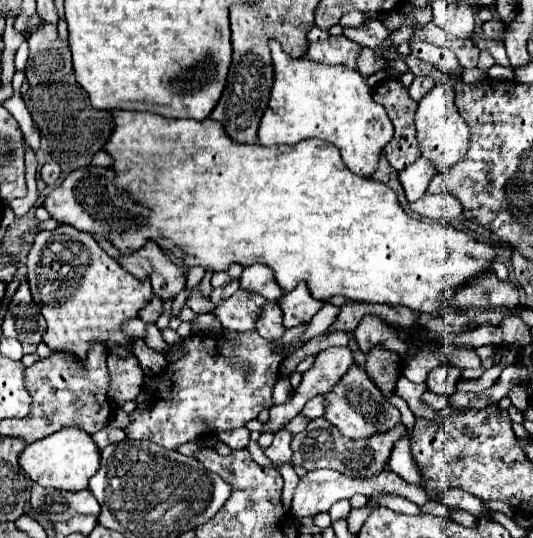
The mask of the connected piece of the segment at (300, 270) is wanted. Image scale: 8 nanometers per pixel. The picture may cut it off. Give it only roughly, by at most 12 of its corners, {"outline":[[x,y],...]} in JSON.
{"outline":[[112,112],[110,234],[316,300],[450,312],[490,244],[334,144]]}

